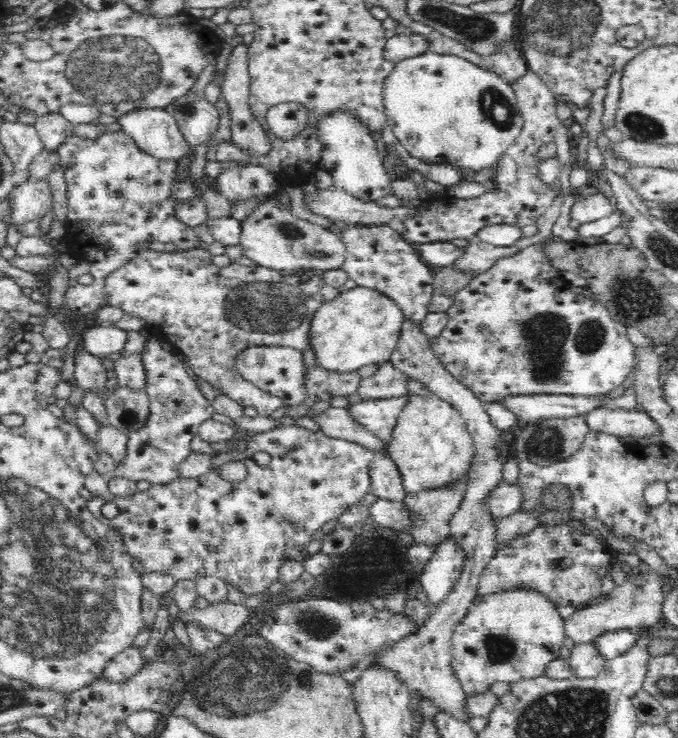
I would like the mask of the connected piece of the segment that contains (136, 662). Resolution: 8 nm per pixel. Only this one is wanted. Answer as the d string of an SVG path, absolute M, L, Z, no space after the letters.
M131 646L110 658L100 672L100 678L110 683L121 683L134 676L143 667L143 654L137 647Z

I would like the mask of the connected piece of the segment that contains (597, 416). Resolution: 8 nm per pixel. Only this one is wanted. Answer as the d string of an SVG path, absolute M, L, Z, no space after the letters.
M597 407L587 414L588 426L614 434L616 437L642 438L661 434L661 426L647 413L634 409L602 409Z

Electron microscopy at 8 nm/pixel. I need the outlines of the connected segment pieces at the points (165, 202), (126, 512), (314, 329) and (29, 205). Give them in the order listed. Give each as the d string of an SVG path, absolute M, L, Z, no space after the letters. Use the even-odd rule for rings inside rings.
M122 130L108 132L94 140L72 136L57 148L57 153L61 158L61 168L65 172L67 184L67 235L63 248L78 259L73 270L69 271L69 287L63 304L76 314L76 318L82 319L86 314L94 313L98 306L107 303L102 292L106 276L134 258L138 244L172 243L176 250L196 249L201 246L201 240L195 236L193 228L174 217L174 206L178 201L171 197L173 182L189 180L187 172L175 174L177 162L157 160L146 154ZM82 274L92 274L93 282L90 285L78 283L77 278Z
M298 425L289 426L277 426L272 430L264 433L246 433L246 450L243 452L238 451L236 447L232 447L230 450L226 450L221 453L212 454L212 462L219 467L225 462L234 462L235 459L238 462L242 462L246 466L247 476L245 480L240 482L228 482L220 477L217 470L210 471L208 474L198 476L198 478L187 479L178 477L174 482L170 482L167 485L153 485L151 489L145 491L138 491L136 494L127 497L114 497L111 495L110 498L96 498L86 501L88 510L103 523L106 523L112 530L119 534L124 546L126 547L127 553L130 554L130 558L134 564L134 569L140 574L148 571L162 571L167 572L170 576L173 576L175 581L190 580L195 582L198 578L204 576L214 576L224 580L227 584L230 584L232 588L236 588L238 592L242 592L247 596L258 595L265 593L272 584L280 580L280 562L282 562L282 556L291 556L292 558L298 559L303 562L303 558L308 554L302 554L301 548L304 544L307 544L312 538L314 532L318 530L326 522L330 520L336 520L338 516L344 514L357 502L360 502L368 493L371 492L371 478L368 470L372 458L374 458L375 450L366 448L357 442L348 442L343 438L332 438L326 436L322 431L310 431L304 427ZM256 452L267 452L271 456L269 465L263 467L254 462L253 456ZM108 502L114 502L118 508L118 515L114 518L106 518L102 515L100 508Z
M361 286L342 290L334 300L320 304L310 320L308 343L316 365L328 374L348 374L368 364L390 361L402 318L398 305L378 291Z
M48 176L42 180L28 180L12 189L7 199L13 202L13 212L4 219L8 226L6 242L10 248L16 249L23 237L17 230L17 225L40 221L48 210L53 210L55 198L49 180Z

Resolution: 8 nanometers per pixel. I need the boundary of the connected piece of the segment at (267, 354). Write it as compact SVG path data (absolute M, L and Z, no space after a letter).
M251 346L237 356L238 371L250 383L282 399L284 405L296 404L304 398L305 368L302 365L302 353L288 346Z

